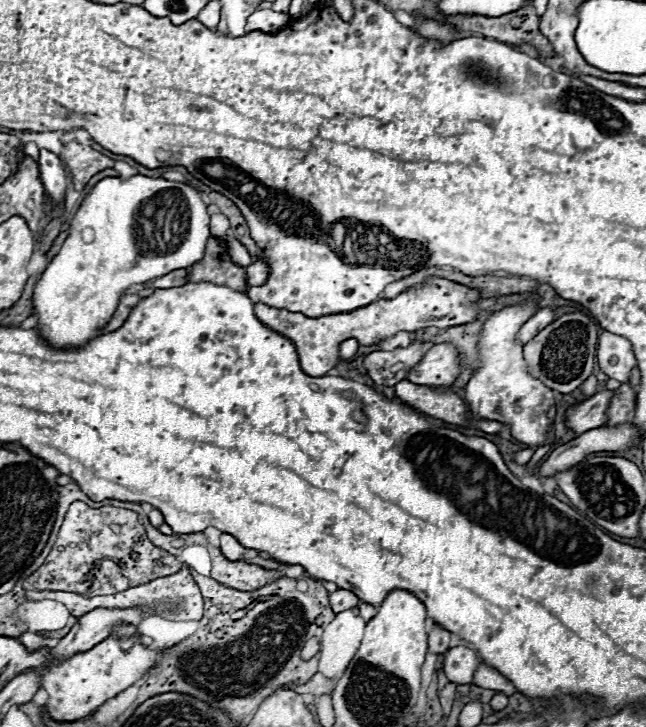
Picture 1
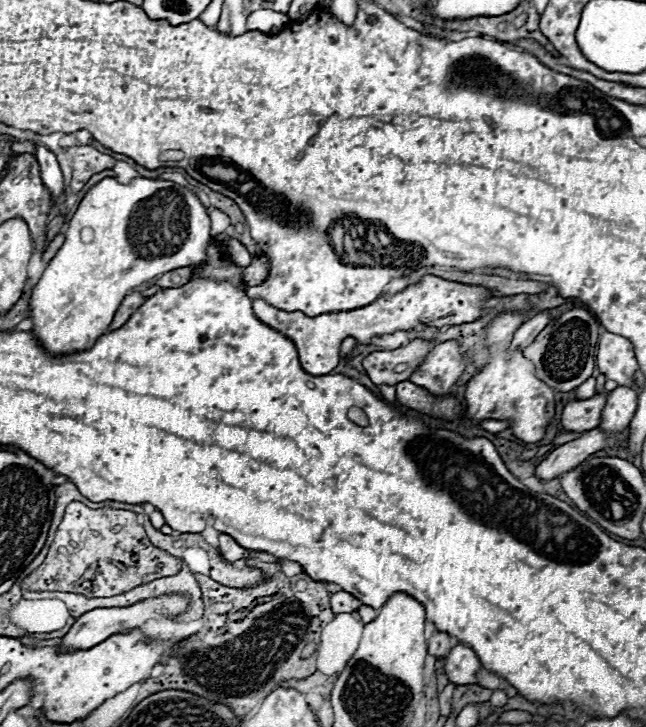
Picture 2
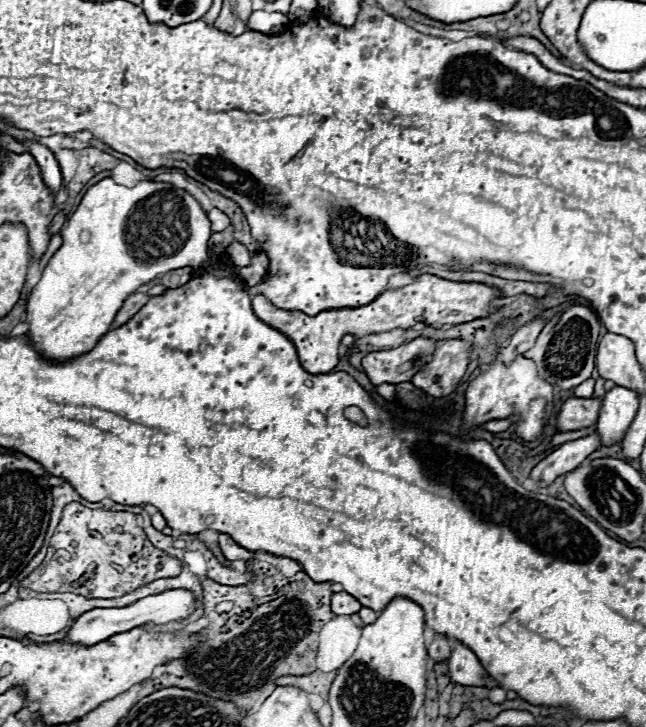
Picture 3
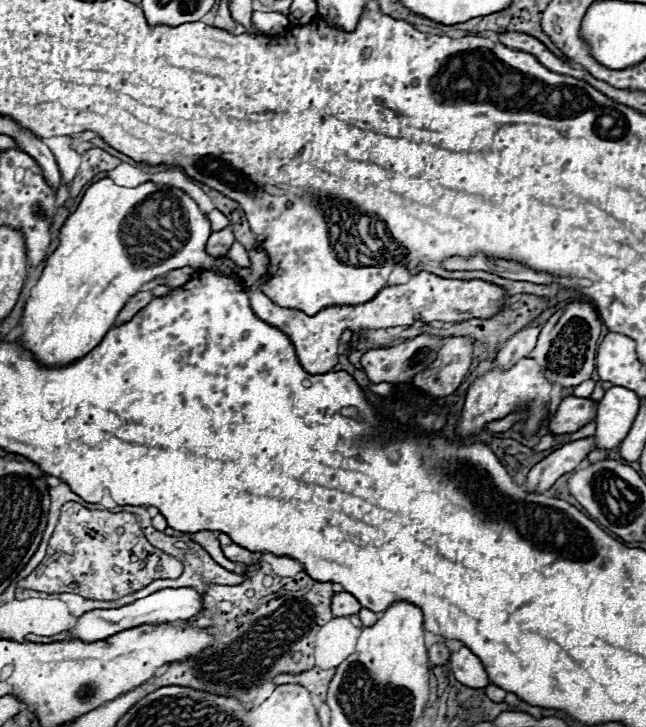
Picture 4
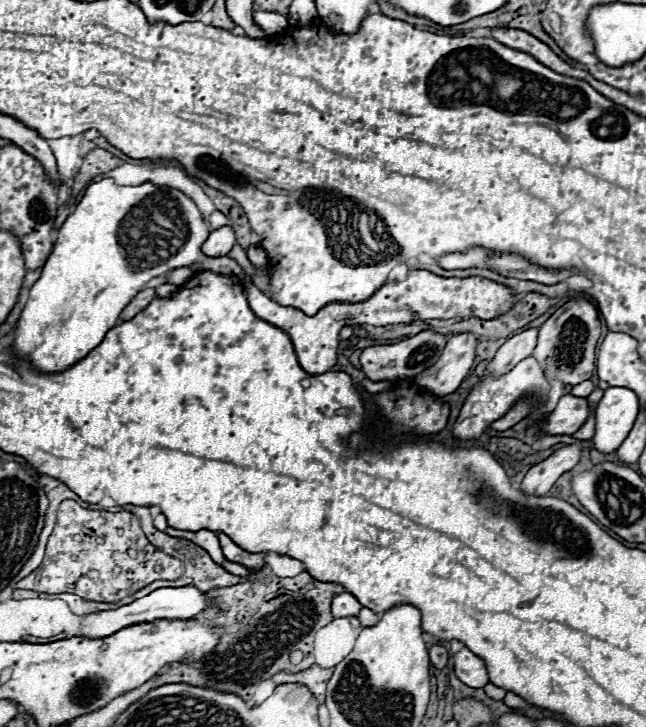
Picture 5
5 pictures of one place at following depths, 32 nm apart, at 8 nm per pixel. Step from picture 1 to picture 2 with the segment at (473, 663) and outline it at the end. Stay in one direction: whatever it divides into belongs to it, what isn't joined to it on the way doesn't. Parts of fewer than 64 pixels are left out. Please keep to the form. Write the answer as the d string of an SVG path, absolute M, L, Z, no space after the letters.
M456 646L444 658L444 670L454 684L476 684L476 672L480 670L480 660L474 650L466 646Z

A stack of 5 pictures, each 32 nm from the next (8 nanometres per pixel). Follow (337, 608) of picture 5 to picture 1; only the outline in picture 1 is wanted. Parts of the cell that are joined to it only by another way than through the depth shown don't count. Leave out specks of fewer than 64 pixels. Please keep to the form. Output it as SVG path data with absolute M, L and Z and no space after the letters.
M348 590L330 592L330 606L334 612L344 612L344 608L354 608L356 604L360 604L360 600L356 598L354 592Z

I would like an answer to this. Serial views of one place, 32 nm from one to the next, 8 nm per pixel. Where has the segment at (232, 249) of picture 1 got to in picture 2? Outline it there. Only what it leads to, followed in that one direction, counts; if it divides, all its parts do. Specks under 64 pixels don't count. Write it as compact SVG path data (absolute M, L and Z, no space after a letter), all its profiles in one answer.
M230 238L230 240L228 240L226 252L228 252L230 260L232 260L234 264L240 264L242 268L244 268L244 266L248 266L248 264L252 262L252 256L248 254L248 250L246 250L238 240L234 240L234 238Z

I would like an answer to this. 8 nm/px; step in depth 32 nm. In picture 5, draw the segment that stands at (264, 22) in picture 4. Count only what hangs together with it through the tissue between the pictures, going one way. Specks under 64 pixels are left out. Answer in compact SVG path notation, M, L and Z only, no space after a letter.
M262 10L254 12L254 24L256 24L260 30L264 30L268 36L280 34L280 32L284 32L284 30L288 28L286 16L278 14L278 12L262 12Z

